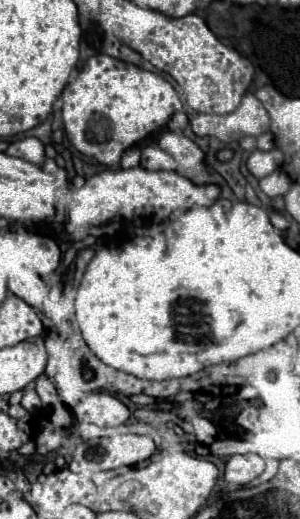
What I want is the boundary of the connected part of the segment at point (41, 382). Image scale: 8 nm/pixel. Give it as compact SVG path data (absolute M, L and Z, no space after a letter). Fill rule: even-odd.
M40 376L34 382L34 388L36 388L36 392L38 392L38 396L40 396L40 400L42 400L44 406L50 406L50 404L54 404L58 400L56 388L54 388L54 384L52 384L52 380L48 376Z

